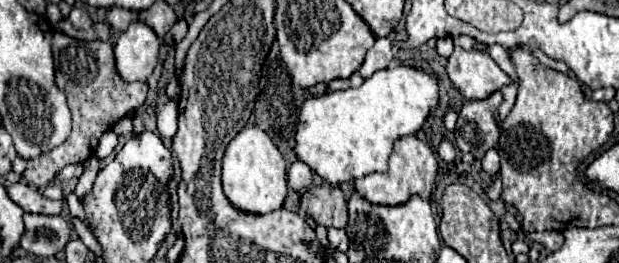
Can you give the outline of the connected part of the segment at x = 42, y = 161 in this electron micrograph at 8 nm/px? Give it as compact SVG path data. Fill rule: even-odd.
M55 31L53 57L55 57L57 87L67 95L69 109L73 111L73 131L65 139L65 143L61 143L53 151L47 151L45 155L39 155L37 159L27 161L27 169L23 171L23 177L35 187L43 187L49 181L53 181L57 171L69 163L85 163L93 155L99 143L99 137L105 131L109 131L111 125L115 125L115 121L119 121L121 117L129 113L137 113L143 107L147 99L147 91L149 91L147 83L143 81L129 83L117 73L111 43L79 41L65 33ZM97 49L103 49L103 51L97 51Z

